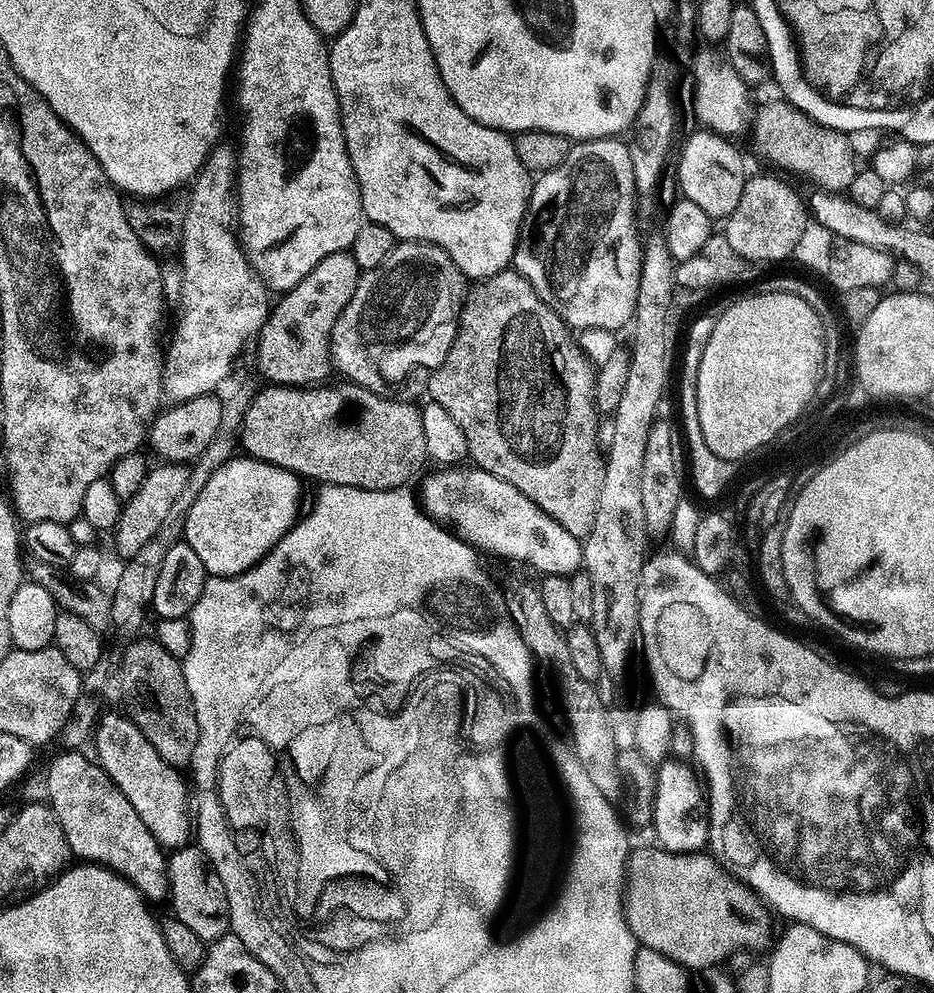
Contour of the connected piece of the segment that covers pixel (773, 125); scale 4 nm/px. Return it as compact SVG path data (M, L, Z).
M775 98L769 104L764 104L756 112L756 121L752 124L752 144L756 147L756 152L764 160L769 160L781 173L793 172L796 176L801 176L804 180L816 184L817 189L833 194L843 193L854 182L858 171L857 153L852 151L851 139L845 133L833 128L823 128L818 122L814 122L802 110L798 110L787 100Z

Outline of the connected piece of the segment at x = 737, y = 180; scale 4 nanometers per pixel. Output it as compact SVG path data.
M699 130L680 148L680 161L676 164L676 176L680 179L680 188L683 199L694 202L706 210L706 214L713 221L720 222L738 206L742 199L742 190L746 179L744 160L738 149L732 145L729 137L721 136L718 132Z

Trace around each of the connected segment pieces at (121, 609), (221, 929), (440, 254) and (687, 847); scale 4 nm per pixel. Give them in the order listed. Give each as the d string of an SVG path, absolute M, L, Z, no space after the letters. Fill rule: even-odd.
M246 370L235 371L227 375L226 378L219 383L215 390L215 395L222 402L222 421L218 428L217 434L211 439L210 445L202 450L202 454L196 461L191 463L189 467L187 482L185 488L178 494L173 504L166 510L165 517L159 523L158 530L155 531L155 536L143 551L143 557L150 558L152 564L143 568L141 575L139 570L134 566L126 567L122 574L116 580L116 586L111 591L111 627L124 638L125 640L135 639L141 632L144 622L144 608L146 612L147 602L152 597L154 582L156 581L155 574L159 568L161 558L170 546L176 544L183 537L185 528L186 514L190 510L190 506L194 504L195 498L202 492L202 487L210 480L210 476L215 470L221 468L226 461L233 459L238 452L240 446L240 430L244 425L246 411L249 410L251 402L253 402L260 389L260 382L250 378L250 374Z
M185 846L175 849L168 856L168 896L172 900L171 915L198 934L205 942L211 942L229 935L230 932L230 906L226 902L226 890L222 890L222 878L210 866L206 854L199 846Z
M406 240L397 243L390 250L390 254L386 254L386 258L382 258L382 262L378 262L378 266L361 271L360 281L350 298L350 302L346 302L342 314L338 314L338 318L332 327L330 343L330 359L333 369L337 373L340 371L344 375L341 377L345 381L362 386L371 392L383 393L385 391L384 380L388 384L400 384L411 374L412 368L425 368L425 370L437 368L446 358L446 354L456 337L456 322L460 306L464 303L465 291L466 277L458 270L456 263L448 257L446 250L442 250L433 244L424 244L421 240Z
M669 758L656 768L656 801L651 827L656 828L659 847L667 852L699 852L708 844L710 816L706 811L706 792L697 769L689 764L680 758Z

